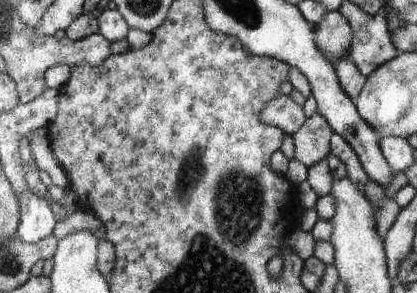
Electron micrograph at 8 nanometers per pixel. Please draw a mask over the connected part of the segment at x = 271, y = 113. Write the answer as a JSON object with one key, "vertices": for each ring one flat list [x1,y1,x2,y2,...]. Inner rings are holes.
{"vertices":[[281,93,266,103,266,107,260,113,260,119,262,123,280,127,283,133,290,137,306,123,303,107,298,105,291,96]]}

